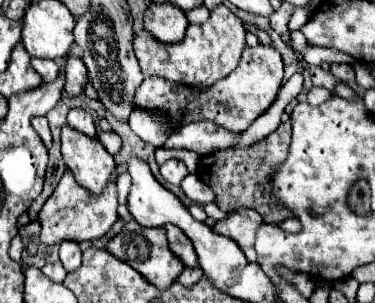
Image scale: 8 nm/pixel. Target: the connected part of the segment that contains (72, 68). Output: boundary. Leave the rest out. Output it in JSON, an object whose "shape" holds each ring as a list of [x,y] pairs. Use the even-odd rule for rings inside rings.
{"shape":[[[69,55],[65,63],[65,93],[69,97],[77,97],[79,93],[83,93],[85,83],[87,83],[87,69],[83,61],[75,55]]]}

